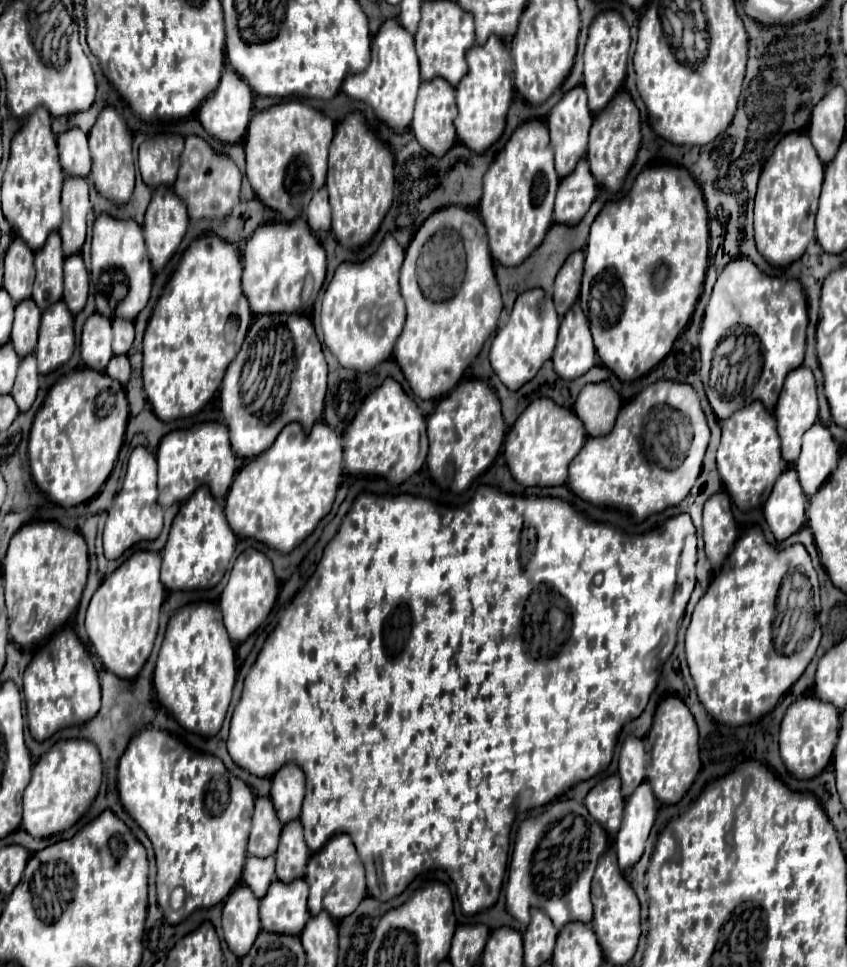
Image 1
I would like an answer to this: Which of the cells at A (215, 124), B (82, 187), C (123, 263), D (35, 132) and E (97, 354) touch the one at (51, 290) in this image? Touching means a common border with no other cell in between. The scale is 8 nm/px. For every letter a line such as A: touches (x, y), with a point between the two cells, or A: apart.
A: apart
B: touches (60, 244)
C: apart
D: touches (46, 240)
E: apart

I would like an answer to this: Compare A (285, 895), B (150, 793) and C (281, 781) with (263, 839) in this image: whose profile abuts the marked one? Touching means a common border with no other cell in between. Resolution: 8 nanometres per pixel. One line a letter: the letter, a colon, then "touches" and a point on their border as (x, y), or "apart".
A: apart
B: touches (250, 827)
C: touches (275, 811)

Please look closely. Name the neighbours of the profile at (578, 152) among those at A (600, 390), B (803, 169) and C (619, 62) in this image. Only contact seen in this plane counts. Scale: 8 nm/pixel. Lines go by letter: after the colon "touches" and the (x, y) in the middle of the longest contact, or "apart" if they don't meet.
A: apart
B: apart
C: touches (587, 100)

